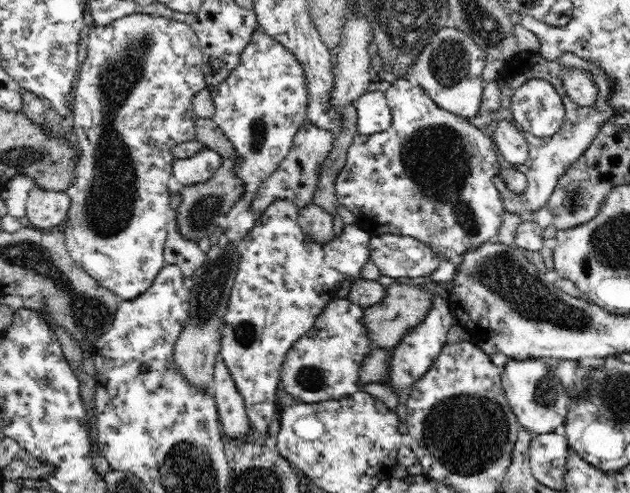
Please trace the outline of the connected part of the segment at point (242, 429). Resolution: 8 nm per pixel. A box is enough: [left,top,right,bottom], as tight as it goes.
[213,358,251,438]

